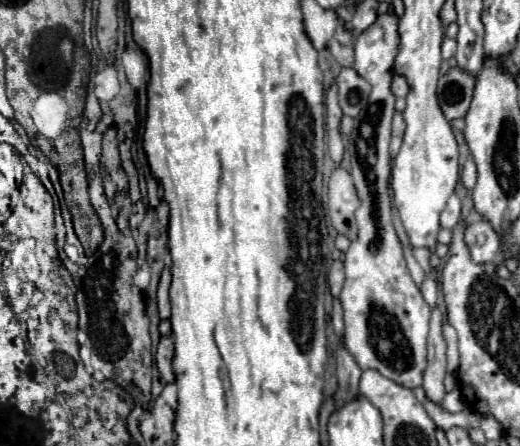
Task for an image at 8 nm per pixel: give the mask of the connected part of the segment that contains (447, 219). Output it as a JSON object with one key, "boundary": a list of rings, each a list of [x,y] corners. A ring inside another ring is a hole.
{"boundary":[[[451,194],[443,214],[441,214],[441,228],[453,228],[457,224],[457,220],[461,218],[461,200],[457,198],[457,194]]]}

